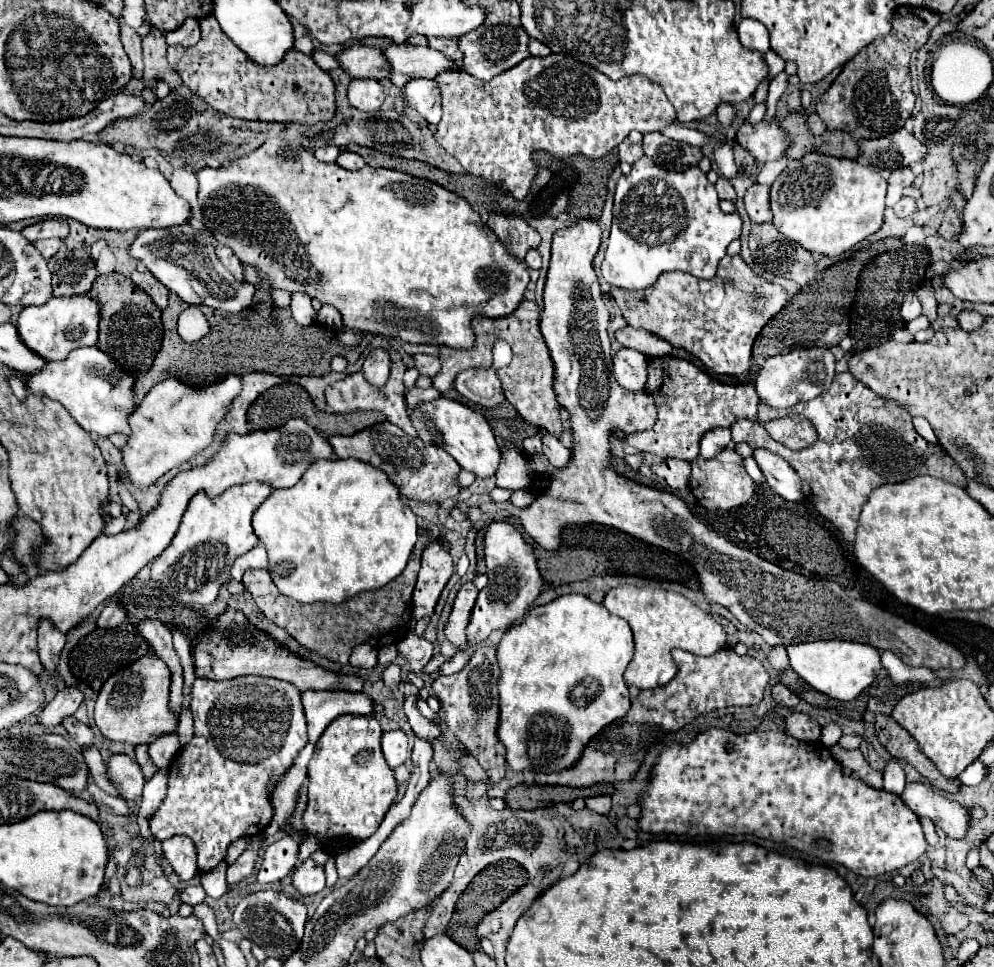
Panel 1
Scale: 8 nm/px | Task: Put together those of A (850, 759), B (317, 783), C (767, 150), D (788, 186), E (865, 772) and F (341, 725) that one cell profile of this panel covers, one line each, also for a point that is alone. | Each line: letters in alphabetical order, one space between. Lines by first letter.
A E
B F
C
D

